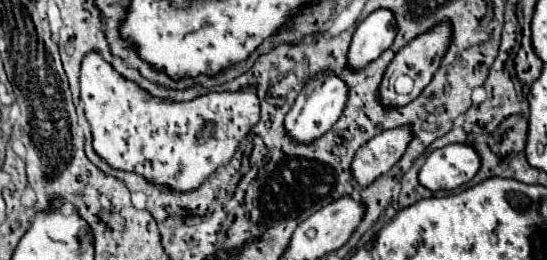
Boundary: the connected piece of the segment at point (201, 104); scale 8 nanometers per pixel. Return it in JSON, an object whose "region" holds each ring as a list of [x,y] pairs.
{"region":[[[89,52],[81,64],[81,102],[85,118],[93,132],[93,150],[115,170],[135,172],[145,176],[149,184],[169,188],[171,192],[193,192],[197,190],[217,168],[227,166],[235,156],[241,140],[259,122],[259,100],[255,88],[241,92],[223,92],[199,96],[191,102],[169,104],[157,98],[145,98],[133,82],[121,78],[97,52]]]}

